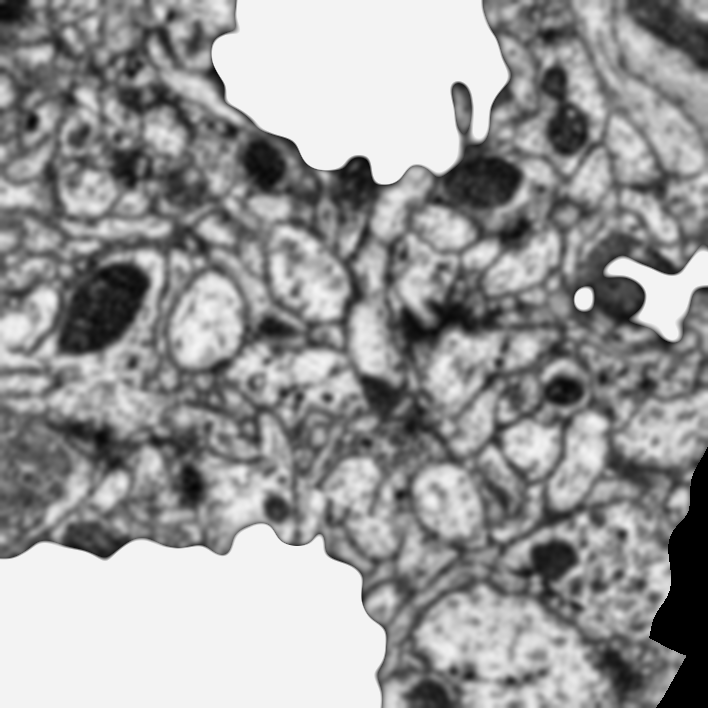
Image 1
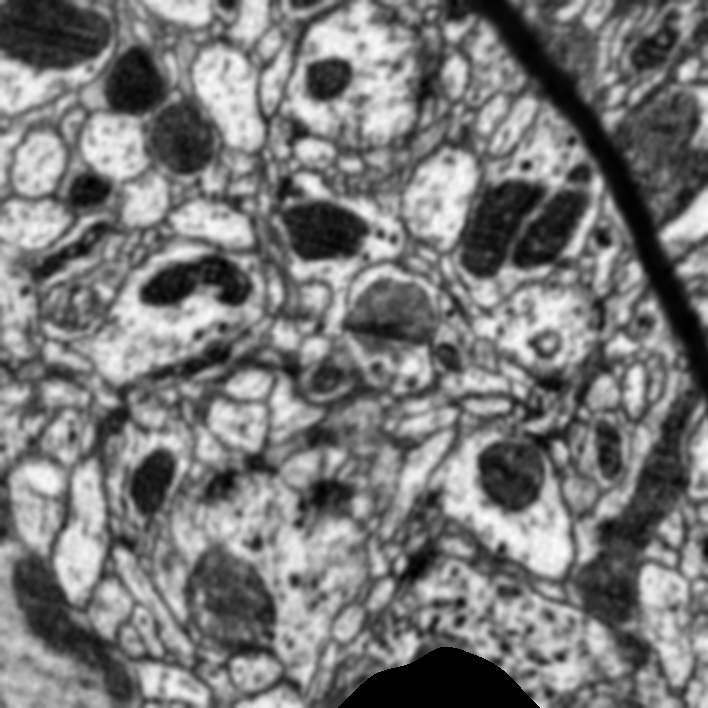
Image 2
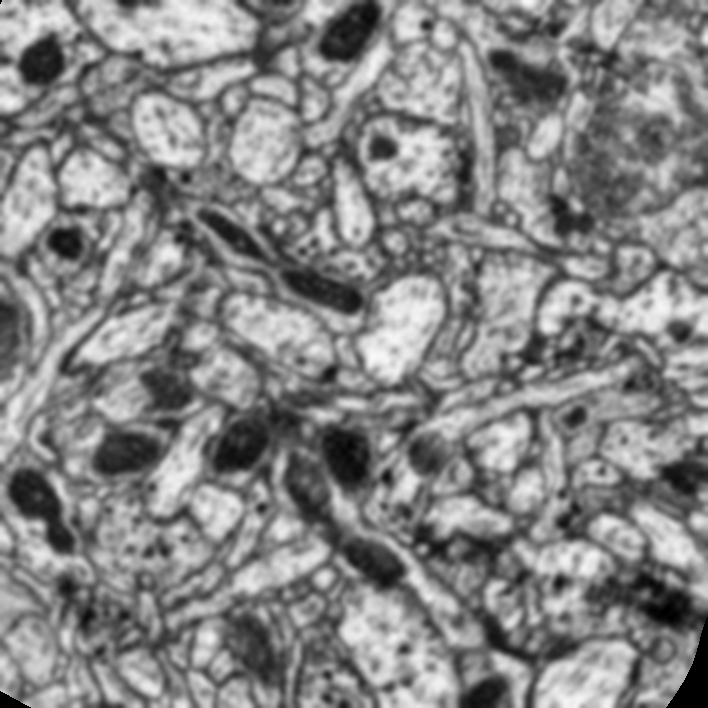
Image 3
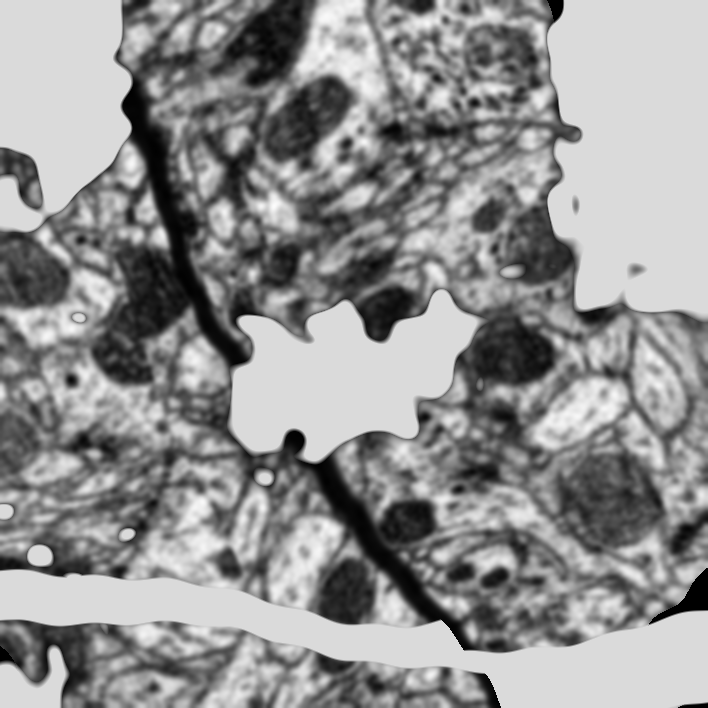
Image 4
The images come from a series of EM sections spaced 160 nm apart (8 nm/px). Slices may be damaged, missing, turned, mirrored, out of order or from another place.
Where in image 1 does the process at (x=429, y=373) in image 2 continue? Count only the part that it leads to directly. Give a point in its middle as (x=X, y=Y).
(x=305, y=276)

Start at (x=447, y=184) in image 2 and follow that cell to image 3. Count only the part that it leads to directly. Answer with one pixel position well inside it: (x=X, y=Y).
(x=406, y=317)

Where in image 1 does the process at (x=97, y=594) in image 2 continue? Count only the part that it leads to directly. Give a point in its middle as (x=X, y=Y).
(x=585, y=190)

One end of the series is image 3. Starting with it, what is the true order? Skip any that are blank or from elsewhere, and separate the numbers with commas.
3, 1, 4, 2

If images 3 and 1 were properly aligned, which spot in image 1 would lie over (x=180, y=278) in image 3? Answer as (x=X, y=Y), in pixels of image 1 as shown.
(x=441, y=347)

